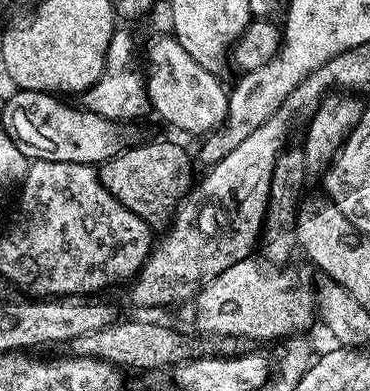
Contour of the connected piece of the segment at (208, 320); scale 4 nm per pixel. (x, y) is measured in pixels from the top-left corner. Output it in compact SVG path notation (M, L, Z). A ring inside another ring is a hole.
M249 256L238 264L230 264L226 272L218 272L214 280L195 291L190 305L197 335L249 338L253 344L260 344L304 332L312 321L317 321L317 303L311 293L308 295L300 287L292 286L291 276L283 274L281 267L254 259Z

